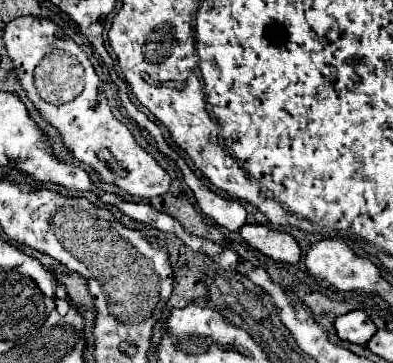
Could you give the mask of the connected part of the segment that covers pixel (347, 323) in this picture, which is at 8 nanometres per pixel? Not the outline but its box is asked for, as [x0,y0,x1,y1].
[334,310,376,344]

